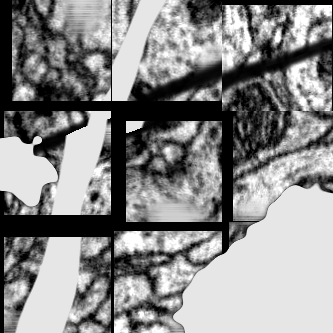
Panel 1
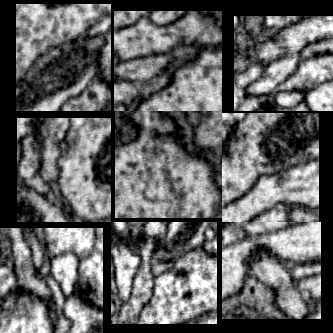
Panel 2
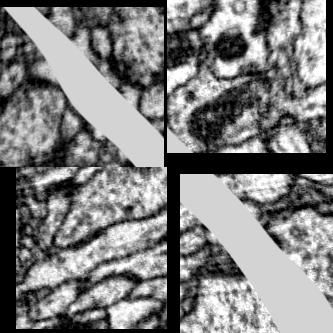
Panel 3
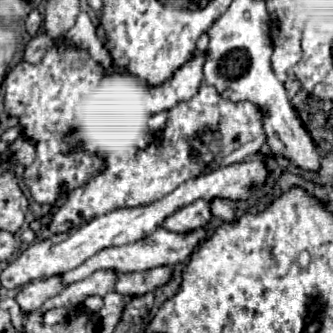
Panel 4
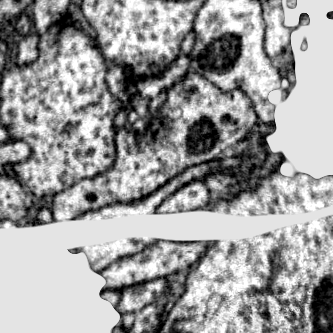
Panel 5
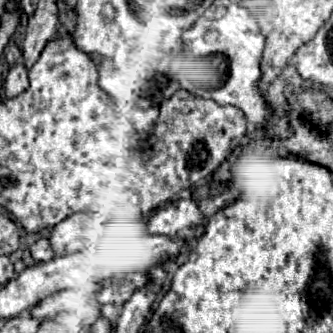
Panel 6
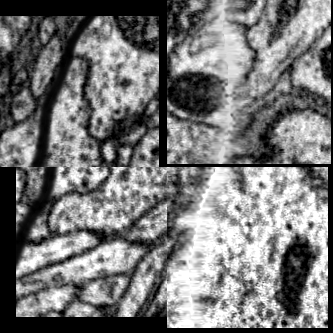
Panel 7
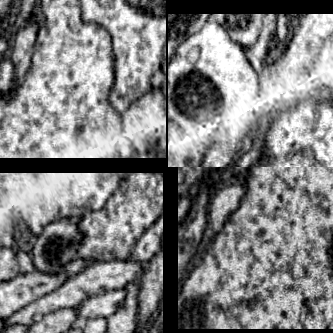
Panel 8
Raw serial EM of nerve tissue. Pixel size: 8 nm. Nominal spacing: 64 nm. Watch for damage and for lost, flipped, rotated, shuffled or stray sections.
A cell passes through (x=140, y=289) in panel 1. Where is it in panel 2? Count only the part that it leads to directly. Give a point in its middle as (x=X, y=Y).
(x=311, y=73)

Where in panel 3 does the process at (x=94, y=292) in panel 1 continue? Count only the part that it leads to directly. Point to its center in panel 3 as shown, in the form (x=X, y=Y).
(x=55, y=302)

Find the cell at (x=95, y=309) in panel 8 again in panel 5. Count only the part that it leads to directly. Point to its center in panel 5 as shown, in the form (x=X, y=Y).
(x=134, y=298)

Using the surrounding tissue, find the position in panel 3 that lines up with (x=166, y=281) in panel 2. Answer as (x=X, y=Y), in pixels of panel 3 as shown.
(x=82, y=194)

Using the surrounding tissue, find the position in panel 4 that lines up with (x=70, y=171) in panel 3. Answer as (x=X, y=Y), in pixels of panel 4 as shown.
(x=80, y=150)

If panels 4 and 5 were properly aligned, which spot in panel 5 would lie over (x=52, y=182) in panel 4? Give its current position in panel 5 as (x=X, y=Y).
(x=52, y=173)

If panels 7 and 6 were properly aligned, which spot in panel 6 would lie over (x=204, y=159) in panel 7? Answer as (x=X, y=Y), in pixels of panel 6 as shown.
(x=218, y=137)

